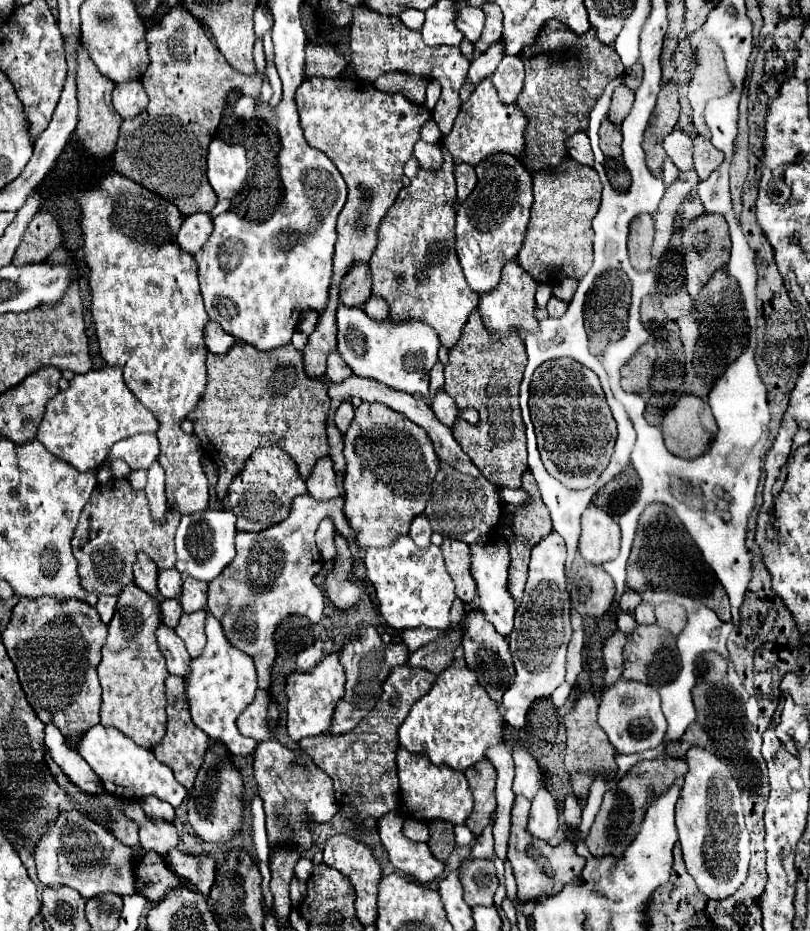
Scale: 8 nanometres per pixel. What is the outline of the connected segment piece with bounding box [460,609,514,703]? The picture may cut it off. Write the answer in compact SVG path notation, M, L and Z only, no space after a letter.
M468 609L466 611L466 621L464 621L464 635L462 635L462 649L468 667L476 673L478 683L486 689L488 697L496 703L502 701L504 689L512 685L514 679L514 667L512 667L512 655L508 649L508 641L494 631L494 627L480 615L480 609Z

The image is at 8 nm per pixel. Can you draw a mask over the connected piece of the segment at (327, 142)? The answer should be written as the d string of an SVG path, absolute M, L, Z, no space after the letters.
M306 77L296 91L296 105L298 105L300 125L308 145L326 153L332 159L332 163L338 167L338 171L342 173L348 185L348 201L342 213L338 215L338 227L336 227L338 241L334 251L334 271L332 271L328 305L320 311L318 325L314 333L308 335L308 345L302 351L308 375L324 377L326 357L336 347L336 309L340 305L340 283L356 263L368 263L370 257L374 255L376 243L378 243L378 225L386 215L386 211L392 207L398 191L402 189L402 181L400 181L400 177L404 175L402 167L412 157L414 143L420 139L420 129L426 121L432 119L432 111L428 111L426 105L416 105L408 101L402 93L386 95L384 91L378 91L374 83L368 83L368 81L328 79L328 77Z

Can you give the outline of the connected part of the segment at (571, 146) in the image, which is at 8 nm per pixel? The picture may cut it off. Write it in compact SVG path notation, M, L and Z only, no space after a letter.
M576 131L572 137L568 137L566 149L568 149L568 155L572 159L580 161L582 165L592 165L594 163L590 141L588 141L588 135L584 131Z

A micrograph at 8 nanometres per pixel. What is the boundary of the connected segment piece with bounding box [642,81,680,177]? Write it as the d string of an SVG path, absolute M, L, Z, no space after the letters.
M672 81L664 83L658 93L656 109L644 131L644 143L642 143L648 169L652 171L654 177L662 175L662 161L666 159L662 139L664 135L668 135L668 131L674 129L678 121L678 111L680 111L680 103L678 103L678 93L676 93L676 83Z

